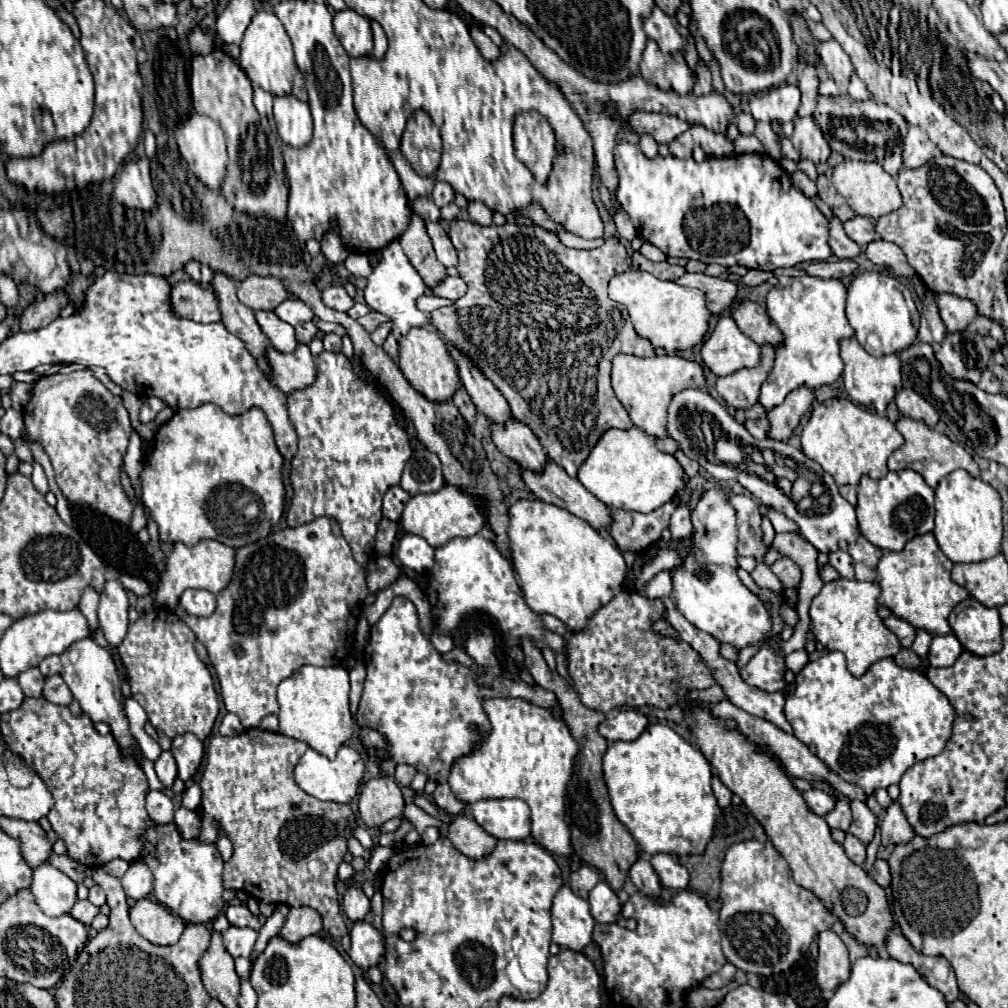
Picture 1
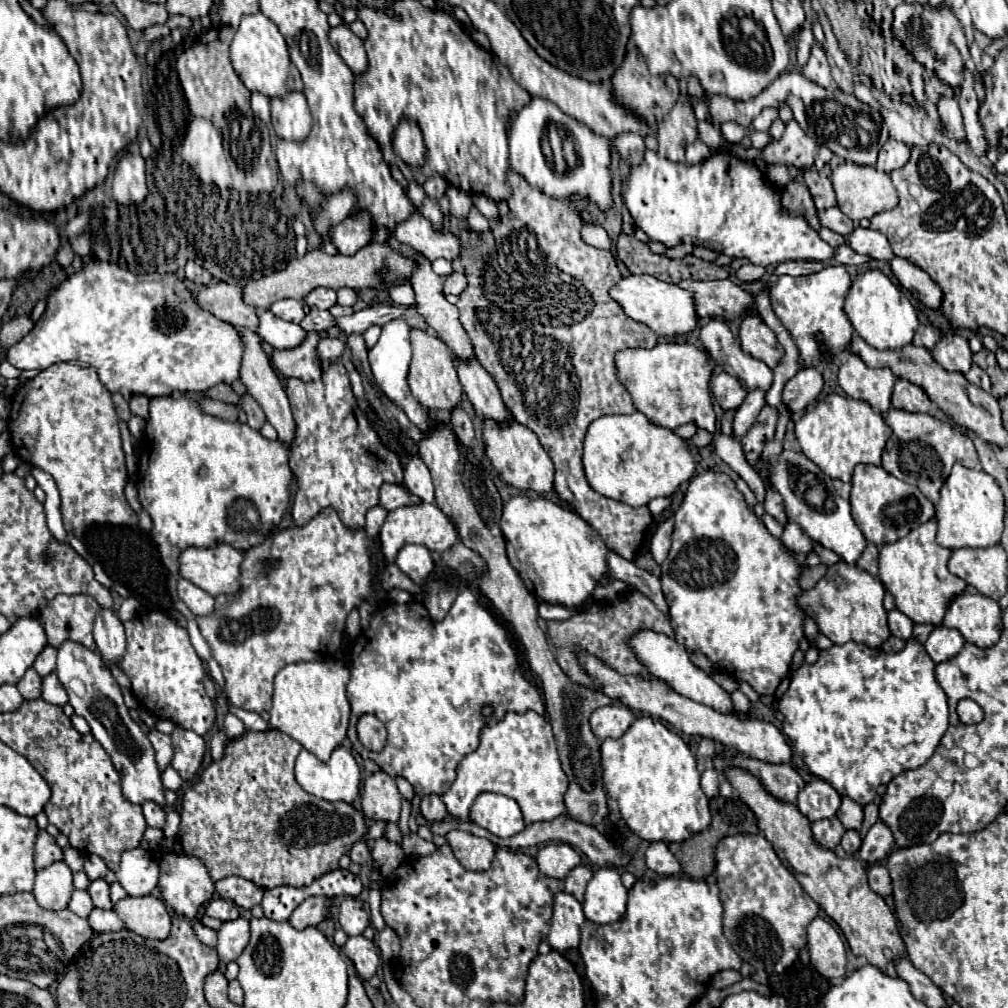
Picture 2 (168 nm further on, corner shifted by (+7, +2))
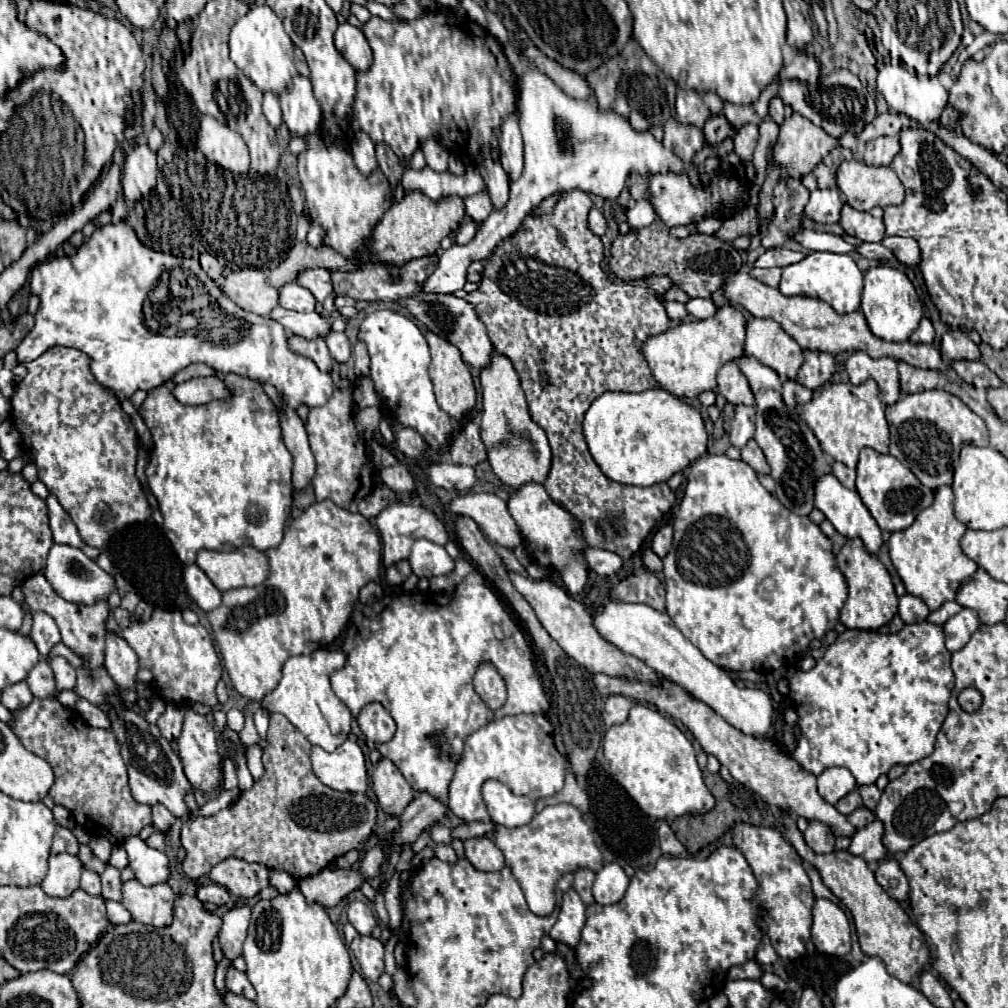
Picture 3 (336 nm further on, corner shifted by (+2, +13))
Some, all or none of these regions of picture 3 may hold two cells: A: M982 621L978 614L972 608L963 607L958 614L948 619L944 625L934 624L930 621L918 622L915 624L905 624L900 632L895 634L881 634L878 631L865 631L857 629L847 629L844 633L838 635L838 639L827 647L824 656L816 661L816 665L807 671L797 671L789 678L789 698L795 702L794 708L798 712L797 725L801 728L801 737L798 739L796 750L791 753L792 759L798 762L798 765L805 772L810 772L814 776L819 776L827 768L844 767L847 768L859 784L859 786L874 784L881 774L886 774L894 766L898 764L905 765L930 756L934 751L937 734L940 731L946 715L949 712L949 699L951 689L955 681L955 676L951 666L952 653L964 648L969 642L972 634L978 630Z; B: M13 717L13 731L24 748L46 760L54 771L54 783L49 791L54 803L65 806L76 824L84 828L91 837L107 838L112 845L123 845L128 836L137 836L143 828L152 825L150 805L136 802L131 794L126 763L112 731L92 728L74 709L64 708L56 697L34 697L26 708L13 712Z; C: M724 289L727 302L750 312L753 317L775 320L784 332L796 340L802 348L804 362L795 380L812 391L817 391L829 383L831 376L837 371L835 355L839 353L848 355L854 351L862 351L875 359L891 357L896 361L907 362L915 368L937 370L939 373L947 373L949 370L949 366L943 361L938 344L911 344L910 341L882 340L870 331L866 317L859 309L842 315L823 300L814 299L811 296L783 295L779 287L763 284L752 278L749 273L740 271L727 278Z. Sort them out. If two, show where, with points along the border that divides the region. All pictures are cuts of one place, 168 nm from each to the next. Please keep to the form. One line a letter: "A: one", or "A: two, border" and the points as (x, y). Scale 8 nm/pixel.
A: two, border (943, 625), (942, 631), (945, 636), (945, 647), (951, 653)
B: one
C: two, border (803, 351), (805, 349), (817, 349), (828, 351), (834, 355)

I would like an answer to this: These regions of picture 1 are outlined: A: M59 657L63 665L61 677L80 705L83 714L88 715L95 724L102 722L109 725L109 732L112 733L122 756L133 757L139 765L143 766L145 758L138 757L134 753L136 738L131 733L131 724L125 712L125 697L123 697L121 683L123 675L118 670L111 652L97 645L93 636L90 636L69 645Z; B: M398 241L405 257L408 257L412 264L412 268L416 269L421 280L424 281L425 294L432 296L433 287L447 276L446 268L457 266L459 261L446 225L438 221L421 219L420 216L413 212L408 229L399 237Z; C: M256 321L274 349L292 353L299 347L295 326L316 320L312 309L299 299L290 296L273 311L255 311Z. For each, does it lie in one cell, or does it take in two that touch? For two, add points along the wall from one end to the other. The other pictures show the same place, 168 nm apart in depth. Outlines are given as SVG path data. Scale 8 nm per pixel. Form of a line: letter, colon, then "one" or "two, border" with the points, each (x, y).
A: one
B: two, border (424, 219), (424, 228), (435, 256), (446, 267)
C: two, border (273, 312), (284, 320), (294, 326)

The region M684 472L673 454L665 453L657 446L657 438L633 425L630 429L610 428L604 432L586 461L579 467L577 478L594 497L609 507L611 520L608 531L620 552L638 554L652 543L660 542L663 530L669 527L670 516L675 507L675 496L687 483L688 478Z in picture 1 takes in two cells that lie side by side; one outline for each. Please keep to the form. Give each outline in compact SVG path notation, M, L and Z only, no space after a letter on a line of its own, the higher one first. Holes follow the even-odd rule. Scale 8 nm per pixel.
M639 426L630 429L610 428L602 434L586 461L579 467L577 478L594 497L600 499L609 509L623 509L648 514L668 502L674 501L677 492L687 483L682 465L671 453L665 453L657 446L657 438L645 433Z
M674 501L668 502L651 513L644 514L623 509L610 509L611 520L608 531L620 552L635 553L661 541L661 534L669 527Z

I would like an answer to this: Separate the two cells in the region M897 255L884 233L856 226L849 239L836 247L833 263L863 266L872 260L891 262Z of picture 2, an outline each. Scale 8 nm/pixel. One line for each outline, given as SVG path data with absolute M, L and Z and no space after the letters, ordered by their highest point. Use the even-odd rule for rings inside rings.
M857 224L847 241L855 253L871 260L891 262L897 257L886 235L873 228L863 229Z
M848 241L836 247L834 255L833 255L833 263L841 264L844 266L848 265L857 265L863 266L863 264L869 263L871 260L870 257L866 257L865 255L859 255L859 253L855 253L851 246L848 245Z

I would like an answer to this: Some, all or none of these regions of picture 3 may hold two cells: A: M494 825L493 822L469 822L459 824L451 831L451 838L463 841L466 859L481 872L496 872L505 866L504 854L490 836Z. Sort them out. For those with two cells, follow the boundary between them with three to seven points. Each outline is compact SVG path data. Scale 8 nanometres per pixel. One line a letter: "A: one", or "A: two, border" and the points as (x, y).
A: two, border (489, 835), (469, 837), (462, 840)

